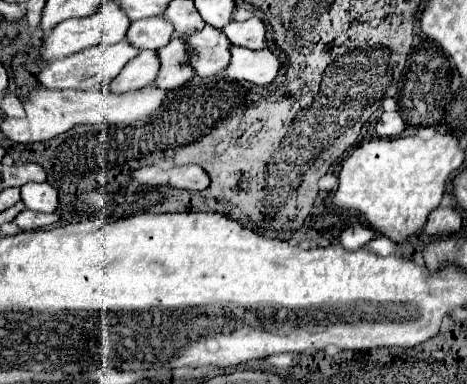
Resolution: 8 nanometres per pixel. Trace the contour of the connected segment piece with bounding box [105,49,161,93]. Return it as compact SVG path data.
M145 49L139 53L139 57L129 61L129 65L125 65L125 69L113 81L109 81L105 89L113 93L141 89L157 79L159 69L161 69L161 59L157 57L157 51Z

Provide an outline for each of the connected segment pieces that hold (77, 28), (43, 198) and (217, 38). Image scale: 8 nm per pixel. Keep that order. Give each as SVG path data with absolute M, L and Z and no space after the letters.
M105 1L103 7L99 7L93 15L83 17L83 19L69 19L59 23L49 37L45 37L43 49L41 49L41 57L45 61L57 59L57 57L67 57L73 55L77 51L83 51L87 47L93 45L113 45L119 43L121 39L125 39L125 33L129 29L131 21L129 17L125 17L125 13L121 13L121 9L117 9L117 1Z
M27 183L21 187L21 201L31 211L53 213L59 205L57 189L49 183Z
M205 25L203 31L183 35L191 49L191 65L195 67L199 77L213 77L221 75L231 61L229 53L229 39L221 29L213 29Z

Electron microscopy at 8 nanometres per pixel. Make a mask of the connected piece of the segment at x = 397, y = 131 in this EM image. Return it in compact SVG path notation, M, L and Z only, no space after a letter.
M385 111L381 117L379 117L379 121L377 121L377 125L375 125L375 131L383 137L397 137L397 135L401 135L403 133L403 129L405 129L405 121L401 119L401 115L397 113L397 111Z

